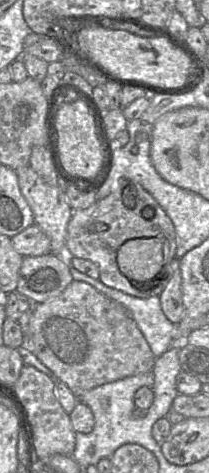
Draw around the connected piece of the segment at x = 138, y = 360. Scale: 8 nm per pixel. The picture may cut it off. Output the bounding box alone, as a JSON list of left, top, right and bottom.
[21,280,155,399]

